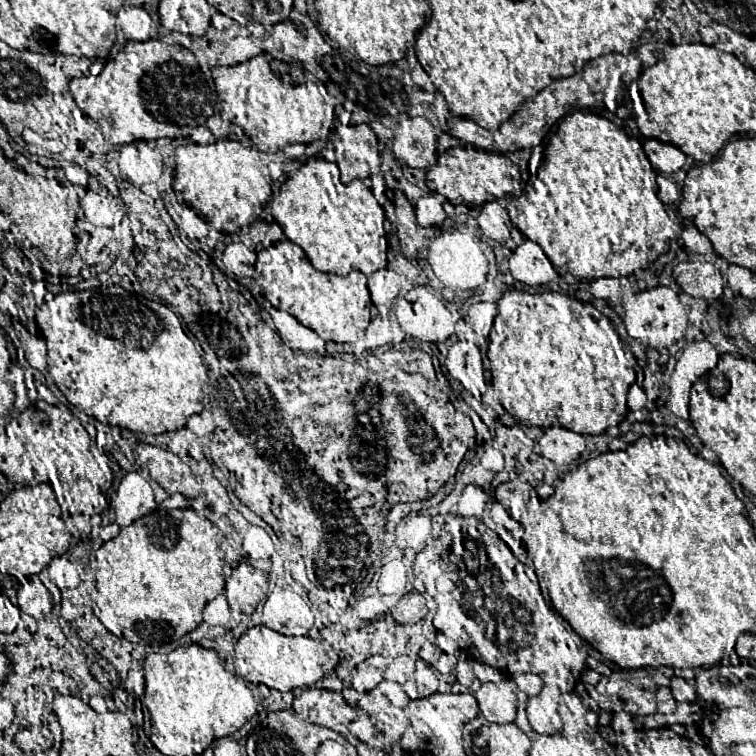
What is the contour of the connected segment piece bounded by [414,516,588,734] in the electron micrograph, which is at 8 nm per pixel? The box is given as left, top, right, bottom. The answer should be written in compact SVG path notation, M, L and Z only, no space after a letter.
M452 516L450 520L446 520L440 528L440 536L430 540L414 560L414 588L420 594L428 594L436 602L436 630L456 640L472 660L490 664L504 674L540 676L544 690L540 692L540 696L530 698L530 704L526 706L528 724L538 734L552 734L560 728L558 698L584 670L584 664L588 660L588 644L560 622L560 616L550 600L540 594L536 578L526 576L526 568L514 558L508 546L492 530L488 530L478 518Z

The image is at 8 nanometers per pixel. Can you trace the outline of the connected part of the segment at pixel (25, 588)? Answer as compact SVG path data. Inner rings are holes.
M30 578L22 584L18 592L18 606L24 614L40 620L50 614L50 594L38 578Z

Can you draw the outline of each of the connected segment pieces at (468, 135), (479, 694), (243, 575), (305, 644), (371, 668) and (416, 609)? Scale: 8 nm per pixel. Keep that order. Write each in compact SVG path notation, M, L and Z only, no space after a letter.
M606 54L592 58L580 74L560 78L560 80L552 82L550 86L546 86L544 90L540 90L534 96L534 100L524 102L522 108L516 114L512 114L512 118L508 122L504 122L498 130L488 132L488 130L478 128L478 124L468 118L450 118L450 134L474 148L480 146L486 150L494 150L494 144L498 146L498 150L506 150L506 152L520 150L520 148L534 148L542 142L542 136L548 134L550 126L556 124L568 110L572 110L572 108L602 108L604 106L602 104L604 88L610 84L616 68L618 68L618 78L624 78L624 68L627 72L627 58L624 54Z
M502 680L498 684L482 684L480 690L474 692L480 712L488 722L494 724L510 724L516 718L516 688L510 680Z
M240 562L234 568L224 588L224 596L230 608L244 614L252 614L260 600L266 596L266 592L268 592L266 574L250 566L248 562Z
M252 626L236 642L236 670L238 674L252 684L264 684L278 692L290 692L300 686L308 686L320 680L338 663L338 656L332 648L320 638L310 636L286 636L278 634L268 626Z
M370 656L362 664L356 666L352 674L352 688L358 692L368 692L376 688L384 680L384 670L388 666L386 656Z
M406 594L392 608L392 618L400 624L414 624L420 622L424 616L426 616L426 606L420 594Z

